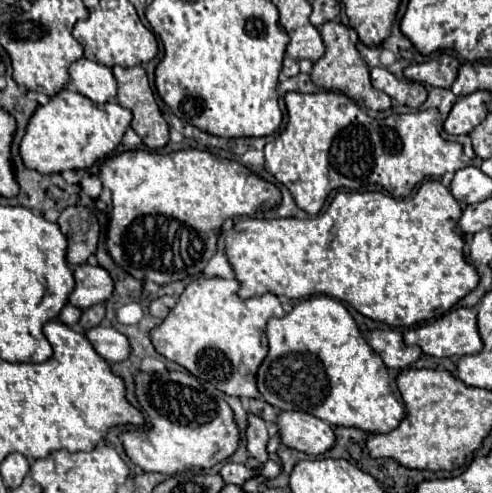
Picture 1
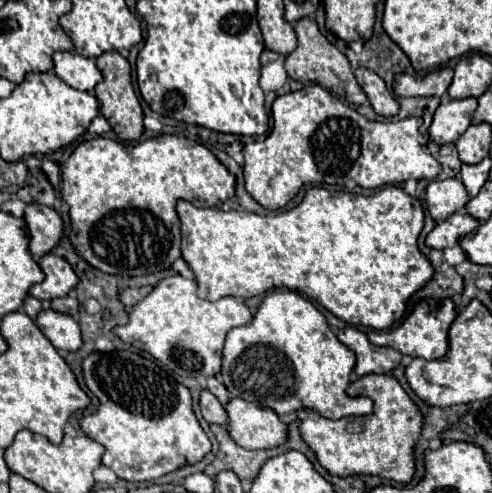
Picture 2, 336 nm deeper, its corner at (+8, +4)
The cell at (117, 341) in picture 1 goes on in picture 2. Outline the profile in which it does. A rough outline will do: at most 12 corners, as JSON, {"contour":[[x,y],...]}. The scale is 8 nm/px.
{"contour":[[46,307],[36,325],[58,351],[84,345],[80,325],[70,315]]}

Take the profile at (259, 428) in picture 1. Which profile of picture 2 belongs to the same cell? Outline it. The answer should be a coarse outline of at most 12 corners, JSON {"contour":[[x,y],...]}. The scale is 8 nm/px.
{"contour":[[208,389],[200,409],[208,423],[228,425],[226,409]]}

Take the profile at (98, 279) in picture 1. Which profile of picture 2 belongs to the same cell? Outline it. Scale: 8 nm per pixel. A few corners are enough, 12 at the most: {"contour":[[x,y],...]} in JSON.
{"contour":[[48,253],[38,263],[46,279],[32,297],[66,297],[78,277],[66,259]]}

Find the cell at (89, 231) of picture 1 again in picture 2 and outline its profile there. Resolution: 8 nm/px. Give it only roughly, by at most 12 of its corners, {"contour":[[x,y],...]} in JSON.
{"contour":[[30,203],[24,219],[32,257],[60,243],[64,221],[54,209]]}

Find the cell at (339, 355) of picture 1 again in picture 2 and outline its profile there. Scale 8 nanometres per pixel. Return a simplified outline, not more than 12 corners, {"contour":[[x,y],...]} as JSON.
{"contour":[[296,291],[230,329],[232,397],[288,415],[370,415],[356,355]]}

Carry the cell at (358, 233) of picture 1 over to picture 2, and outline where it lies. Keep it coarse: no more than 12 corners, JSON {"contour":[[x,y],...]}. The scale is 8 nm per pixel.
{"contour":[[178,201],[200,299],[288,287],[388,329],[434,277],[422,203]]}

